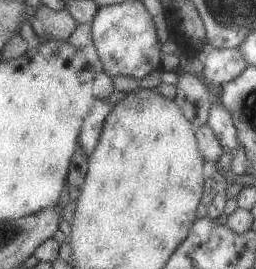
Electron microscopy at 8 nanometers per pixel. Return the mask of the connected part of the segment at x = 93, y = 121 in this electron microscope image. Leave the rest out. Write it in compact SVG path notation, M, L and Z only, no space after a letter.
M97 99L97 102L91 106L85 122L81 127L79 133L79 146L85 150L87 158L95 152L97 144L99 144L99 138L105 124L105 119L111 114L113 110L113 102L109 102L109 99Z

